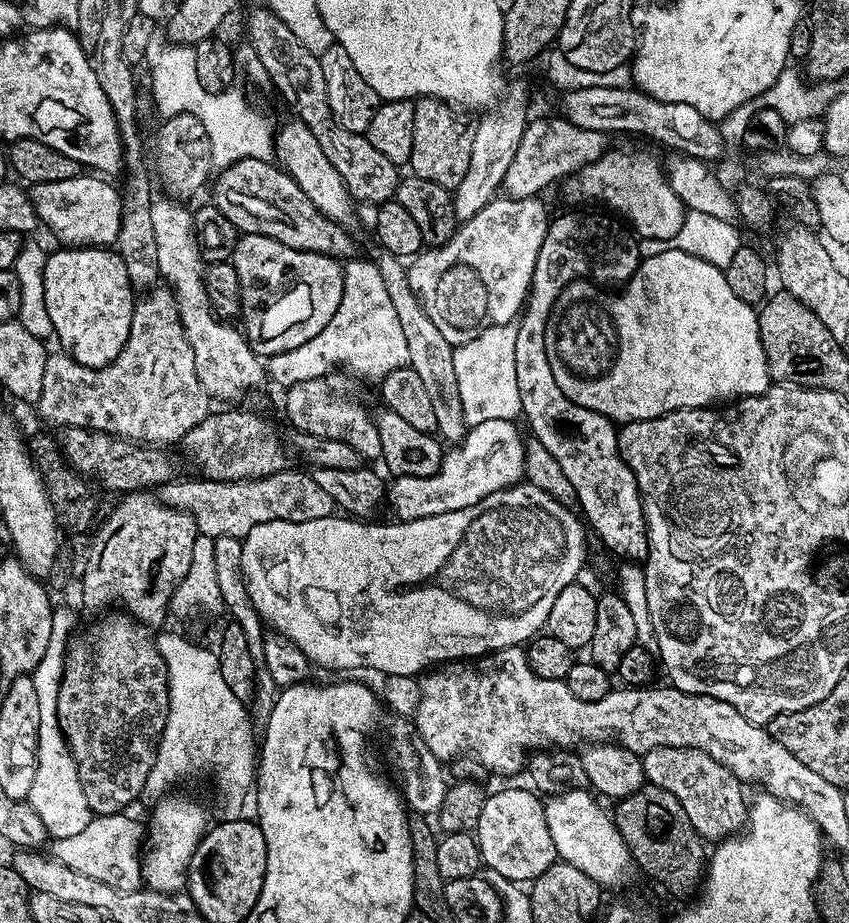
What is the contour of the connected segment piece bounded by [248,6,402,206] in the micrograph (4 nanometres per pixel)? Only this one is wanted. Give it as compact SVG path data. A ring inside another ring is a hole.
M254 6L249 10L248 40L256 51L253 53L255 59L260 61L263 75L268 75L273 86L280 91L281 98L290 107L296 108L295 115L317 139L318 146L322 146L322 154L330 158L330 166L338 170L352 199L356 202L365 200L371 206L379 206L393 199L402 179L401 169L390 162L390 158L385 158L375 146L370 146L365 133L346 130L343 124L332 117L319 55L306 50L289 26L282 22L282 18L276 17L266 7Z

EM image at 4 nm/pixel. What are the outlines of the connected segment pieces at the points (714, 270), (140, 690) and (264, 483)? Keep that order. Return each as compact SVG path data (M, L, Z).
M668 246L665 248L668 248L665 252L656 252L653 256L645 255L643 259L641 259L636 273L627 280L619 291L617 291L621 291L617 294L617 296L603 296L602 293L596 292L595 286L597 287L597 285L589 282L587 279L576 280L573 284L568 284L561 290L560 296L554 302L552 313L548 319L548 329L546 330L546 358L550 358L550 370L554 374L554 382L558 382L558 386L562 390L562 394L566 394L566 398L570 398L578 406L586 406L586 410L594 410L598 414L602 414L607 420L619 422L621 425L626 425L632 420L649 420L650 418L658 418L662 414L670 414L674 410L682 410L683 408L710 408L719 405L721 402L735 402L746 396L757 396L758 394L762 394L770 387L768 363L766 362L766 354L762 350L760 331L758 330L758 322L760 321L760 318L757 309L753 307L753 305L742 302L742 298L738 298L738 294L734 294L734 290L730 290L730 282L726 282L723 268L714 266L710 262L706 262L694 254L686 254L674 246Z
M114 610L108 618L104 619L94 632L84 636L81 640L73 639L69 643L68 651L64 657L64 673L58 690L58 710L56 717L60 723L60 729L64 732L64 740L72 751L72 757L78 768L78 778L82 782L82 794L84 803L88 806L89 813L97 816L115 816L123 813L140 796L140 791L148 784L148 778L153 775L152 767L156 761L156 749L160 743L160 736L164 733L164 727L168 721L168 667L162 658L162 654L156 649L153 633L139 620L128 615L123 610Z
M285 470L257 480L183 480L177 478L158 488L160 501L166 506L188 512L201 536L247 537L262 522L314 522L314 518L333 515L330 494L314 482L307 472Z

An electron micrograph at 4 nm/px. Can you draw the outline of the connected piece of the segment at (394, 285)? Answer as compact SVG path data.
M385 252L380 256L376 260L376 265L408 342L409 367L414 369L430 393L430 402L434 405L437 433L447 443L458 444L466 437L468 425L463 416L459 388L456 374L454 374L453 345L446 341L446 338L439 333L438 326L422 310L421 303L410 288L405 263L399 257Z

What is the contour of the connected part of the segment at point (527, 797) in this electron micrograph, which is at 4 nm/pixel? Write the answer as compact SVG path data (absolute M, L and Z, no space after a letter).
M524 788L493 791L482 806L482 818L478 818L474 829L483 867L497 872L504 880L512 880L508 882L534 881L558 860L550 826L546 826L544 800L535 791L529 791Z

